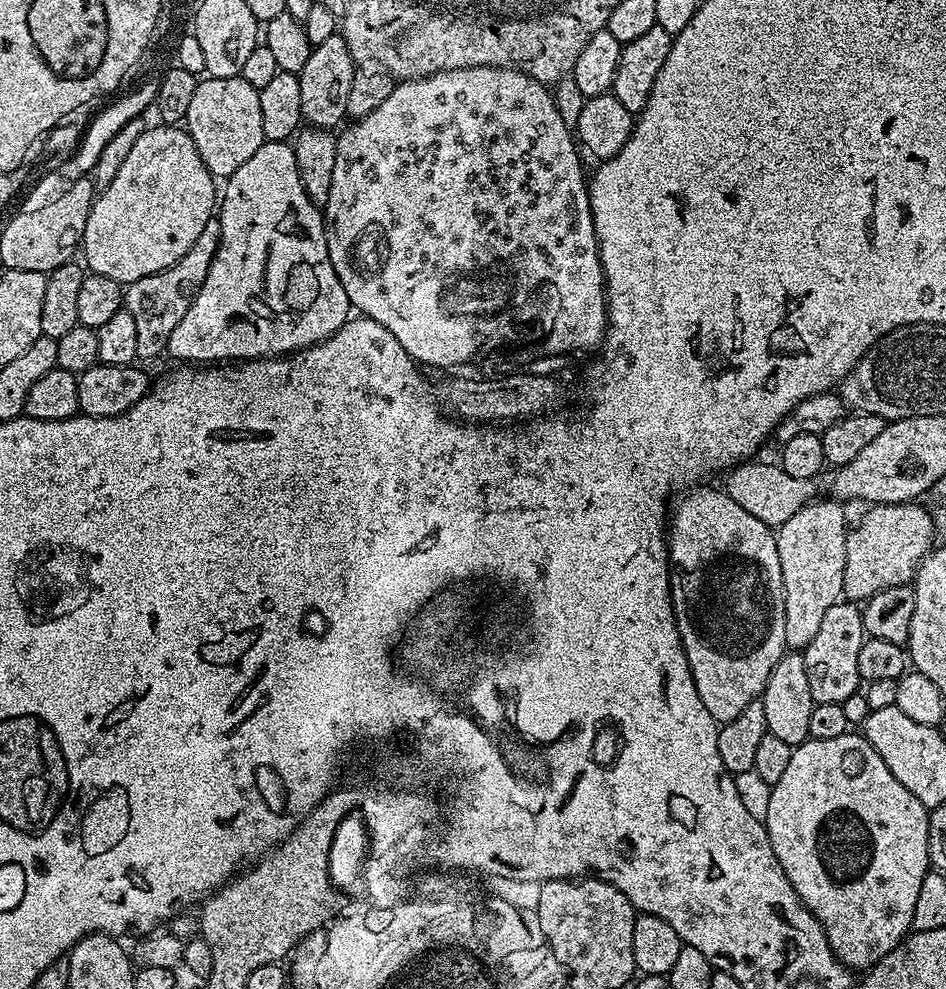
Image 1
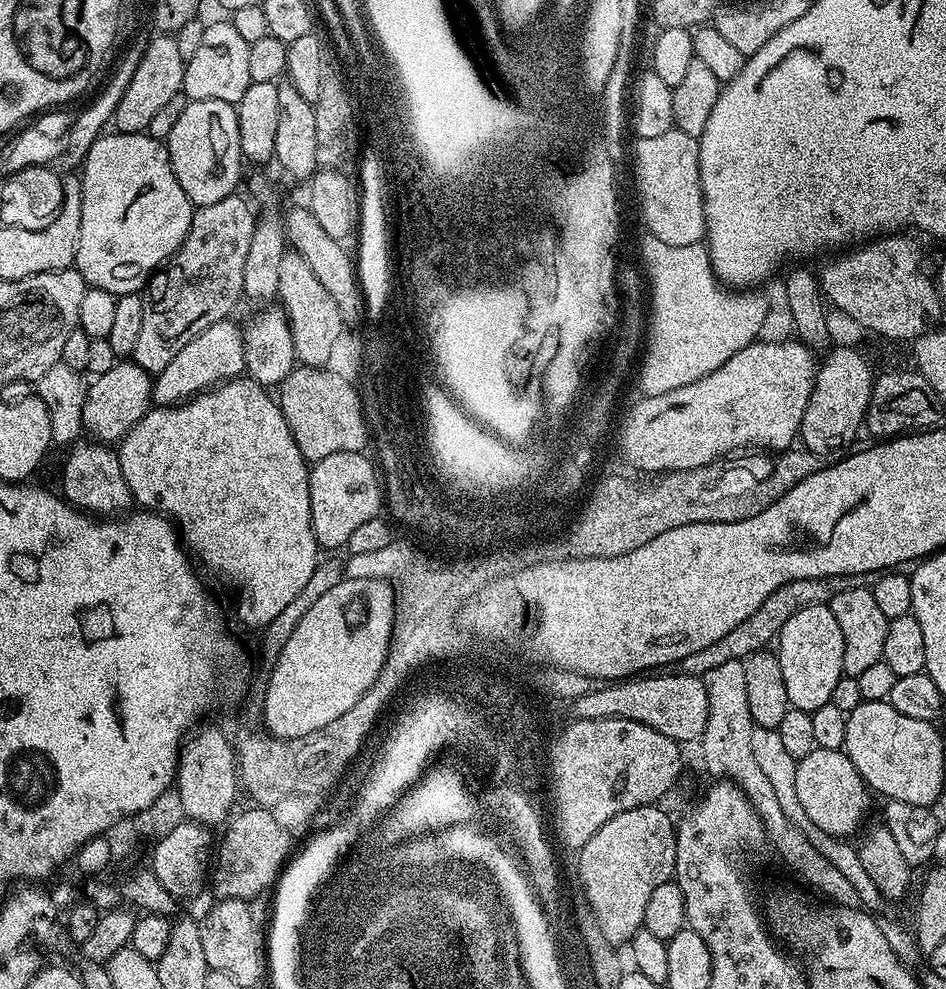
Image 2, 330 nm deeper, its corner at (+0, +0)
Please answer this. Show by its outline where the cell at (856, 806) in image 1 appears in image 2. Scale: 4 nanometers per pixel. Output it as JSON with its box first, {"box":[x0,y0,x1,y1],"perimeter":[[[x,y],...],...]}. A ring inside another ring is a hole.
{"box":[794,748,870,838],"perimeter":[[[816,748],[806,754],[806,758],[797,760],[794,787],[798,789],[798,802],[802,802],[805,821],[825,832],[826,837],[852,838],[861,831],[868,812],[870,789],[844,751]]]}

